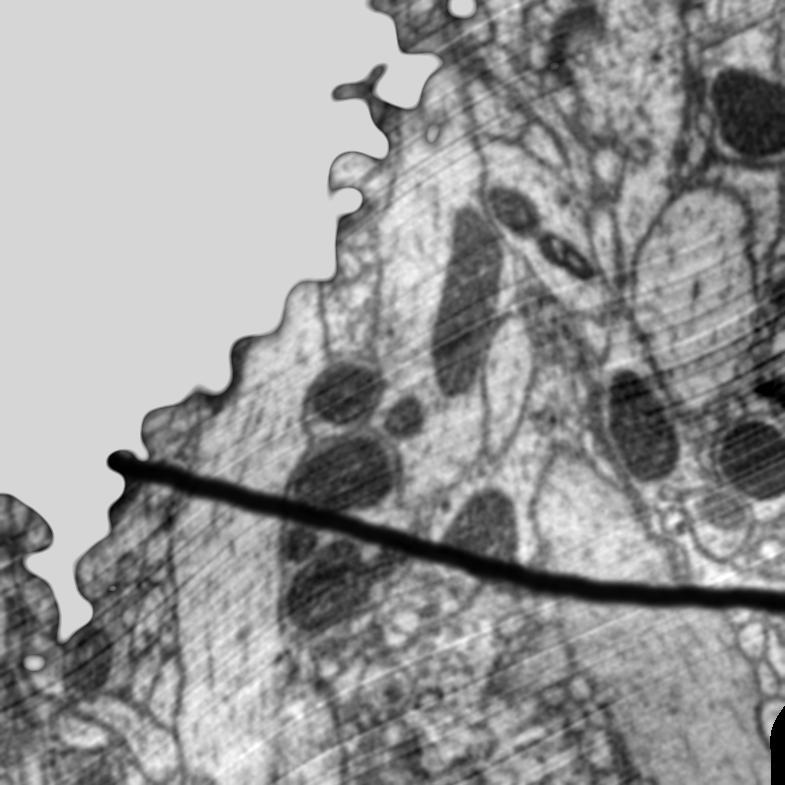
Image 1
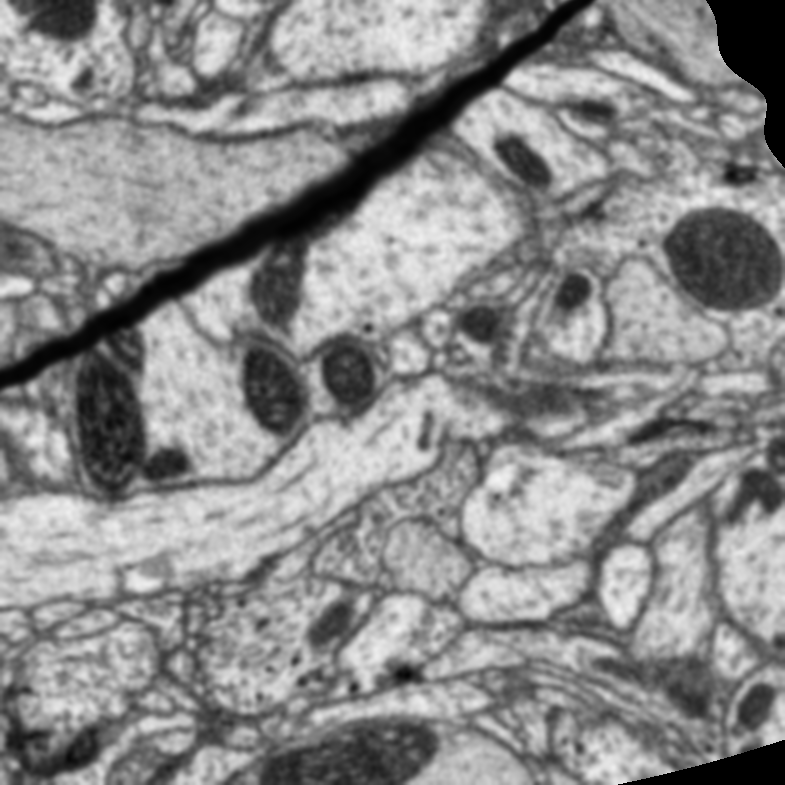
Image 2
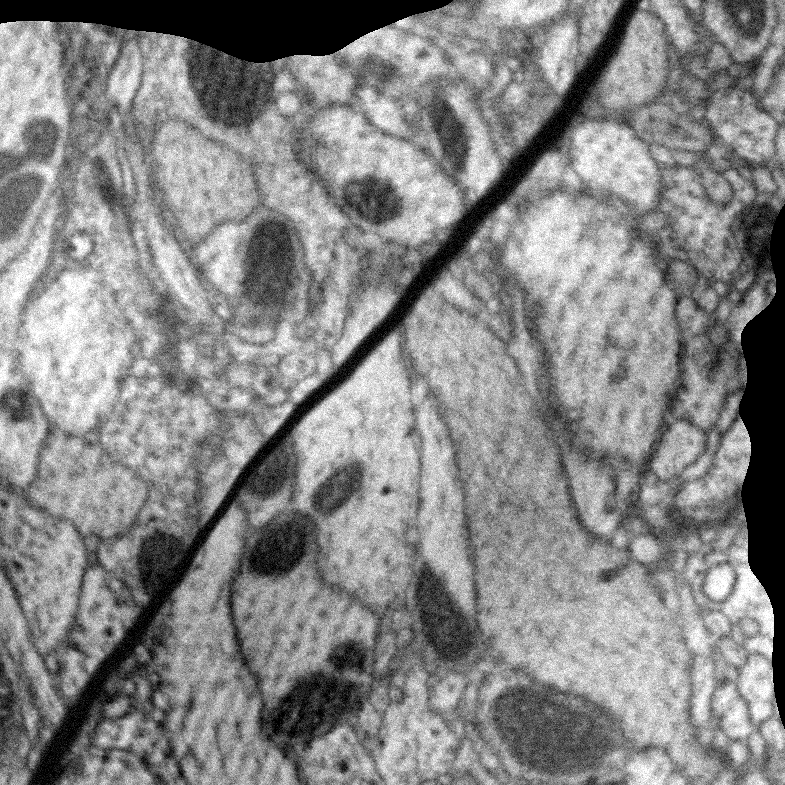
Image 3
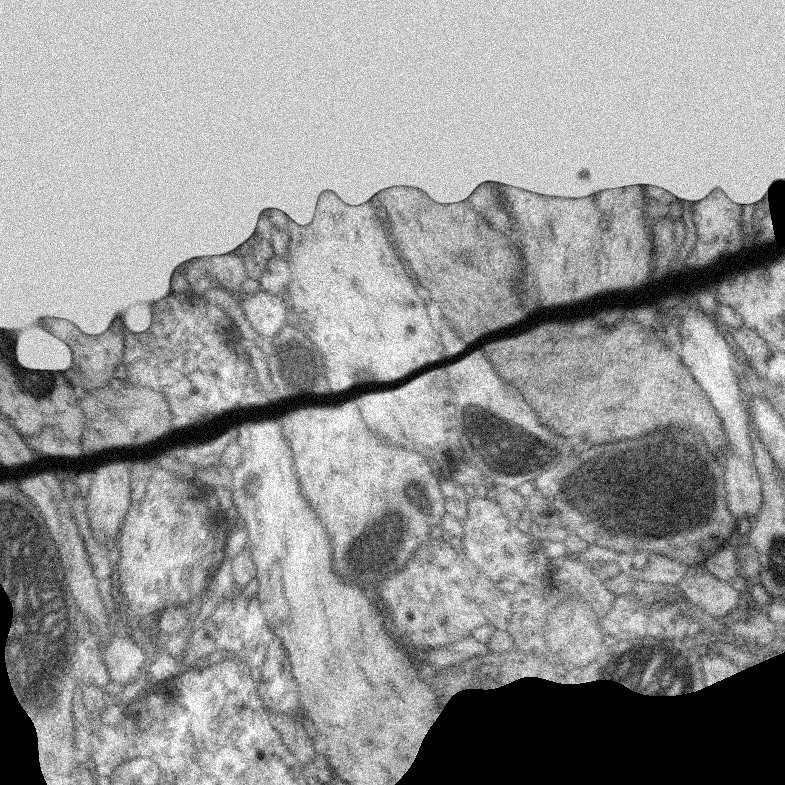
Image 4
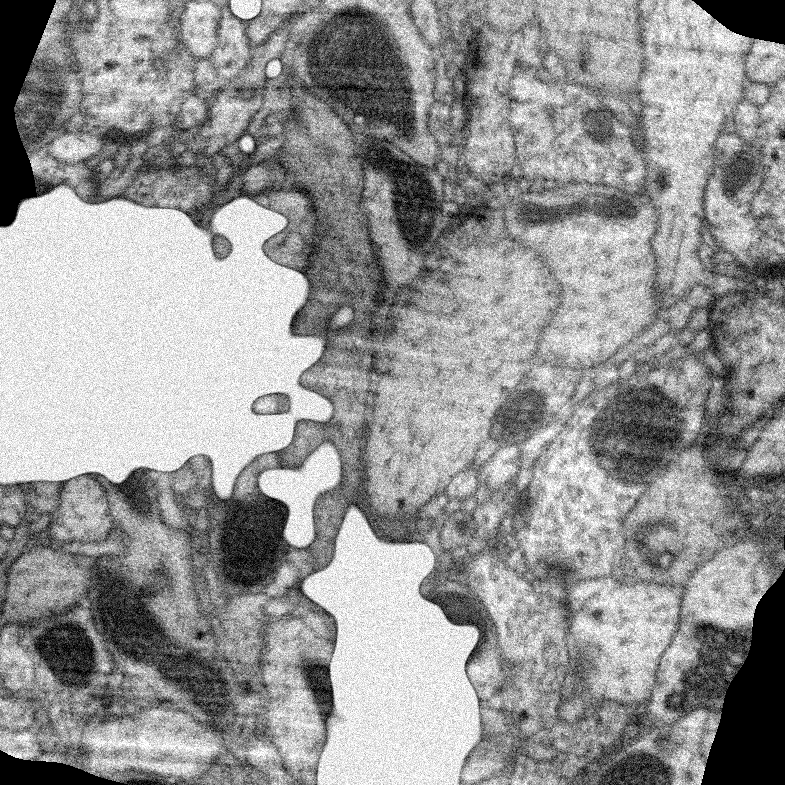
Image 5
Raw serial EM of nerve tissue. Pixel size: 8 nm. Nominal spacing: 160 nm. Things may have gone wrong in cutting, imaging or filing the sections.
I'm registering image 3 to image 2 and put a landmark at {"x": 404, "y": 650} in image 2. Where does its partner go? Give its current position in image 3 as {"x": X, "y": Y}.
{"x": 27, "y": 539}

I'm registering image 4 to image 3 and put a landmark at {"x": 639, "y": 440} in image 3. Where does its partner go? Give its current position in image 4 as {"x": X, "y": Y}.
{"x": 637, "y": 250}

